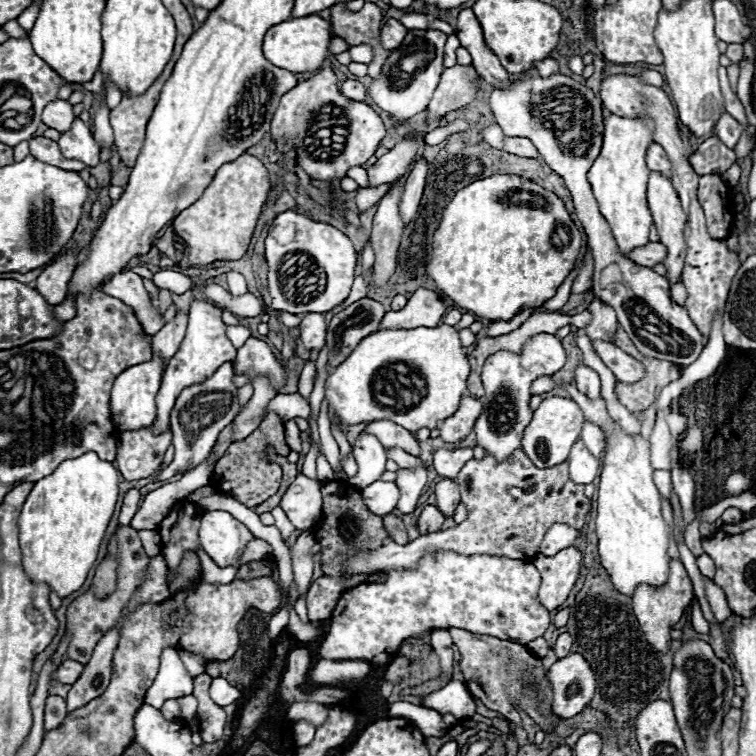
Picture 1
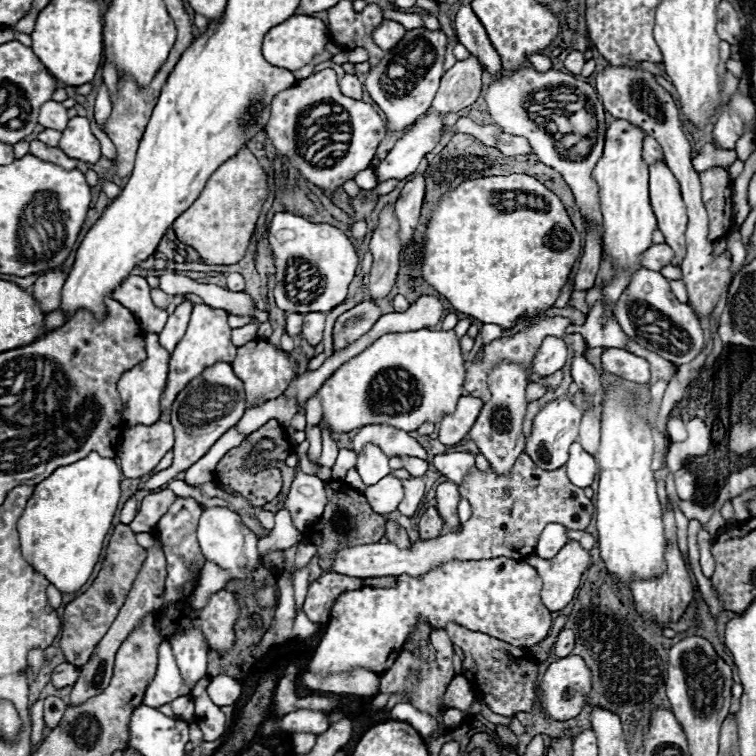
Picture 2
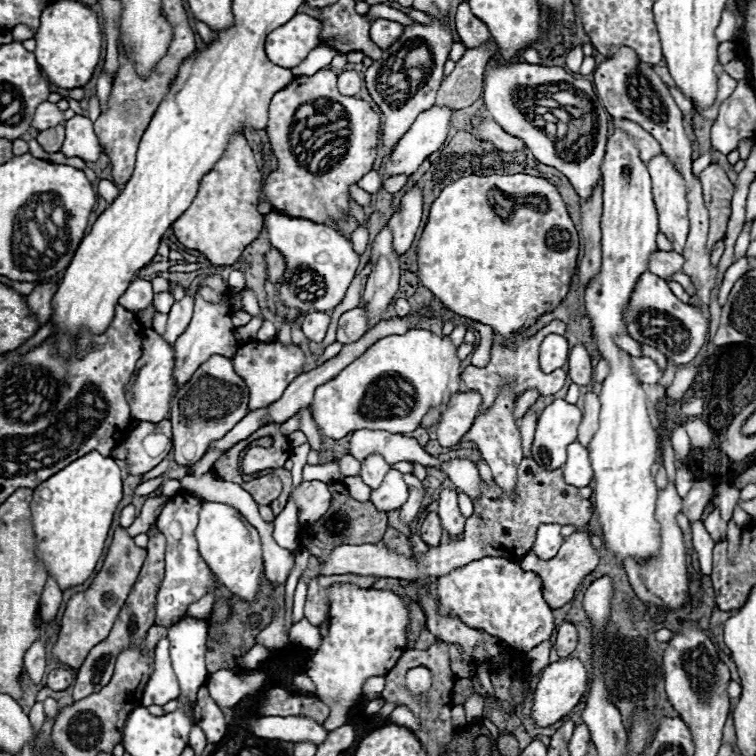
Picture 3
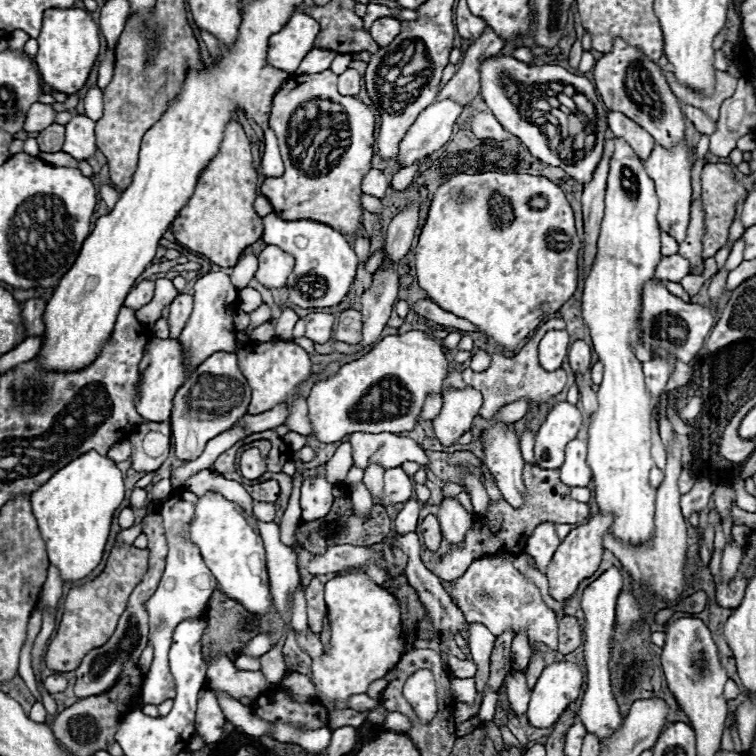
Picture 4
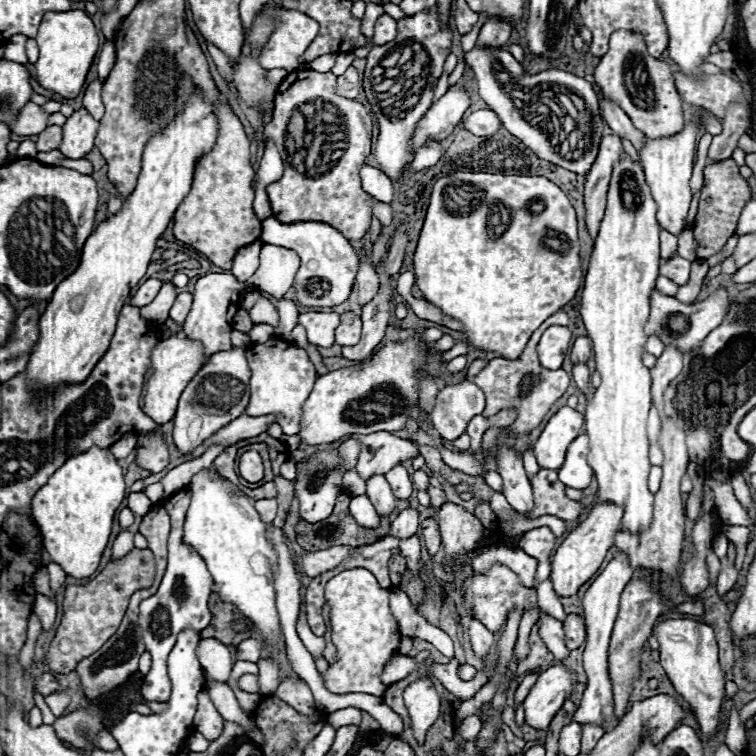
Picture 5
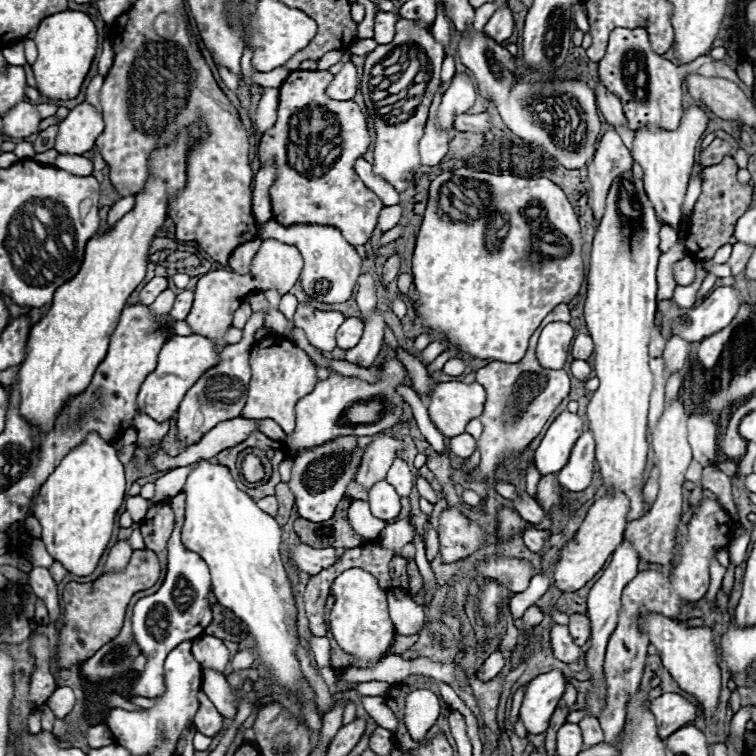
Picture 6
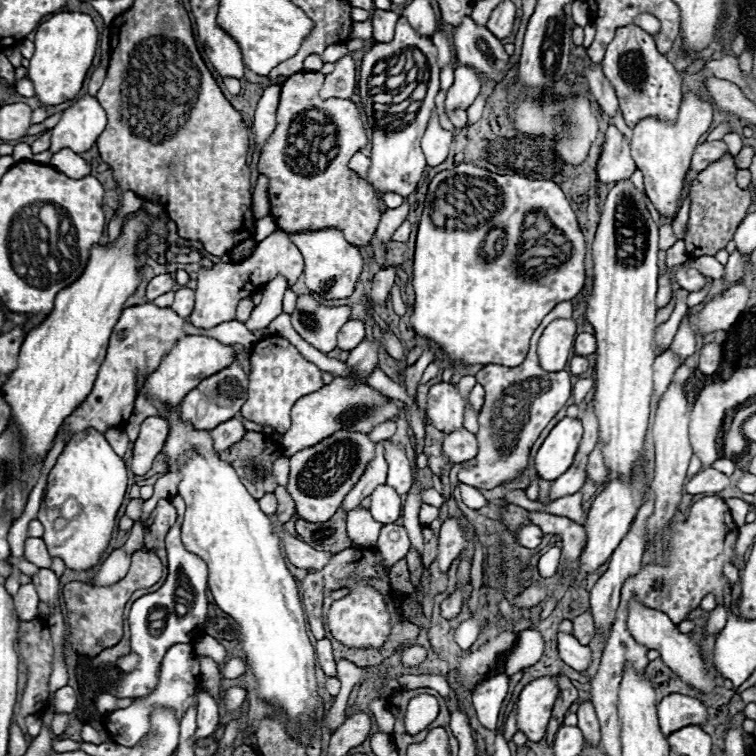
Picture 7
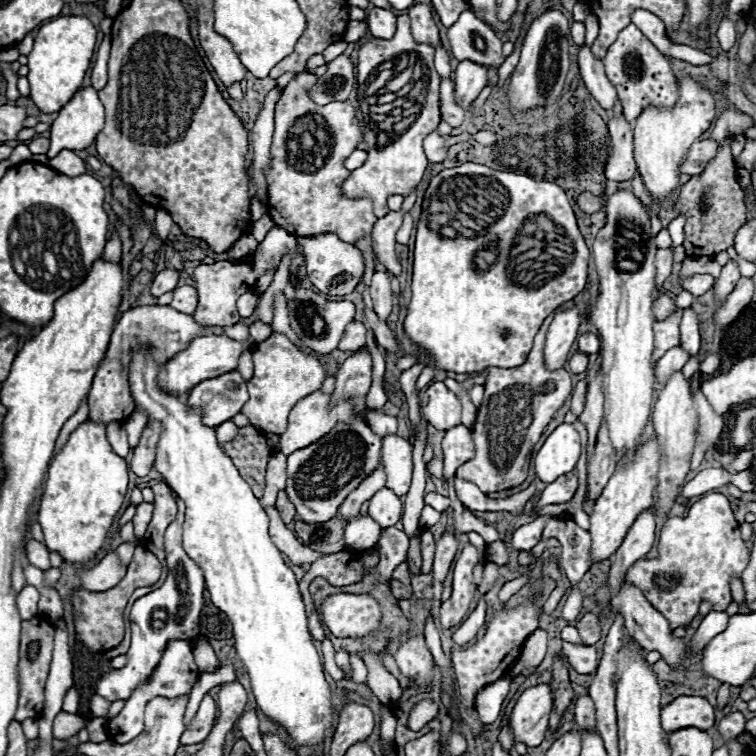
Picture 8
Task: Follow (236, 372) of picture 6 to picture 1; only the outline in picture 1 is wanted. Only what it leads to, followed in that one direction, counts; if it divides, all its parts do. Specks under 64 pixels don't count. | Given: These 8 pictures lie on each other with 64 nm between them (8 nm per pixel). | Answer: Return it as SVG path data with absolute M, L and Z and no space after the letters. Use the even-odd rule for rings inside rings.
M224 362L222 366L216 368L216 372L210 378L206 378L202 384L194 384L194 386L184 388L182 394L176 398L176 404L174 404L174 410L170 416L170 428L174 432L172 444L176 448L176 454L174 454L172 464L158 472L156 478L160 482L198 466L210 454L220 432L228 424L232 424L232 420L238 416L238 412L240 412L238 386L234 384L232 376L234 376L232 362Z

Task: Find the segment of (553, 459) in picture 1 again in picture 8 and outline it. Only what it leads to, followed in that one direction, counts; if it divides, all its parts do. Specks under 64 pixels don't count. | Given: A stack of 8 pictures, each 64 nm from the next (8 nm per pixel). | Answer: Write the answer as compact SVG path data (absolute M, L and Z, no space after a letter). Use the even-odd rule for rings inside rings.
M560 424L548 436L548 440L534 458L538 478L550 484L558 476L572 472L576 468L580 454L582 454L580 434L574 430L572 424Z

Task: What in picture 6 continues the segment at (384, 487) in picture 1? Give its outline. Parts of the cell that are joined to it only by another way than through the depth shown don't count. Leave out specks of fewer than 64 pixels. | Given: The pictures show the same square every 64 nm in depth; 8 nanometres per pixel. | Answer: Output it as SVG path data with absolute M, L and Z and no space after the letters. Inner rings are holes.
M400 456L394 458L392 468L388 470L386 482L392 484L400 496L408 496L408 494L410 494L410 490L412 490L412 482L414 482L414 476L412 476L408 464L406 464Z

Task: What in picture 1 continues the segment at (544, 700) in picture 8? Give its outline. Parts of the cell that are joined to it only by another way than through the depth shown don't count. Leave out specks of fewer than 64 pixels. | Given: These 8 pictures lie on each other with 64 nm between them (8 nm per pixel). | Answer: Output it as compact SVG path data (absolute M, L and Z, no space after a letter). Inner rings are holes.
M568 654L548 670L552 684L552 712L558 718L580 714L594 694L594 672L580 654Z

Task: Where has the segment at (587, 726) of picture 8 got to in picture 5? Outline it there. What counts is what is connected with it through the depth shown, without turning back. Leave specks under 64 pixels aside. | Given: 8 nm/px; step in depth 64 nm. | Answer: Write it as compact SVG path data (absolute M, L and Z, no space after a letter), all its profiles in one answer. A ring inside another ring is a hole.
M582 724L582 752L588 754L602 736L604 736L604 728L596 724Z

